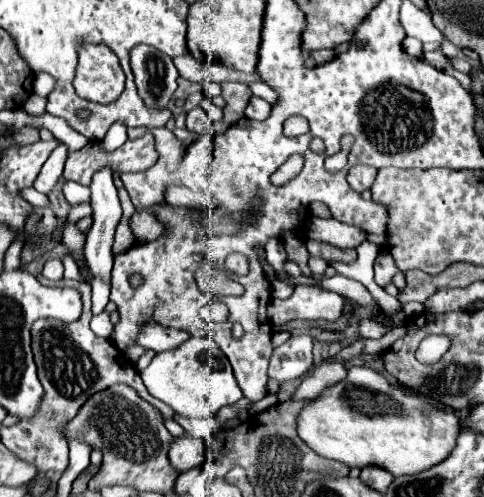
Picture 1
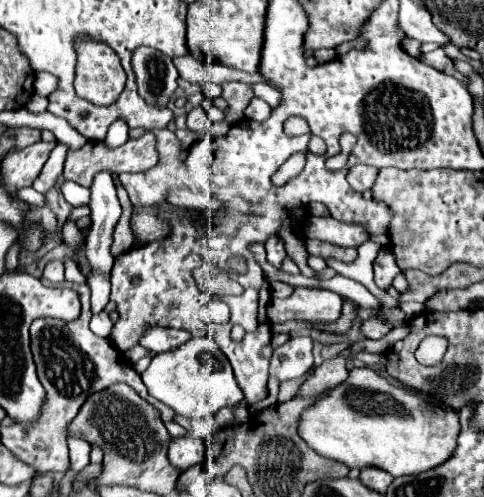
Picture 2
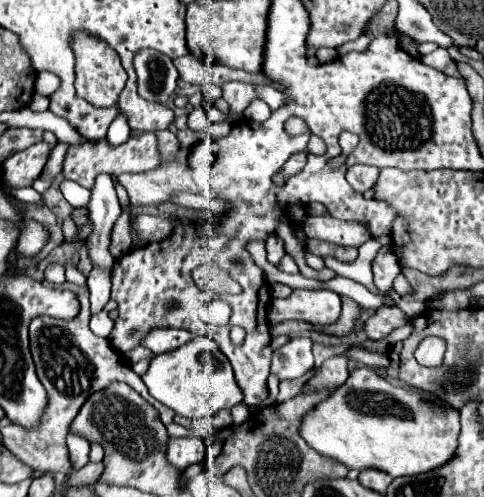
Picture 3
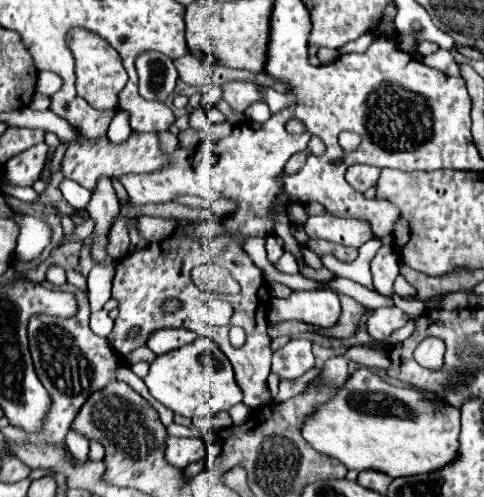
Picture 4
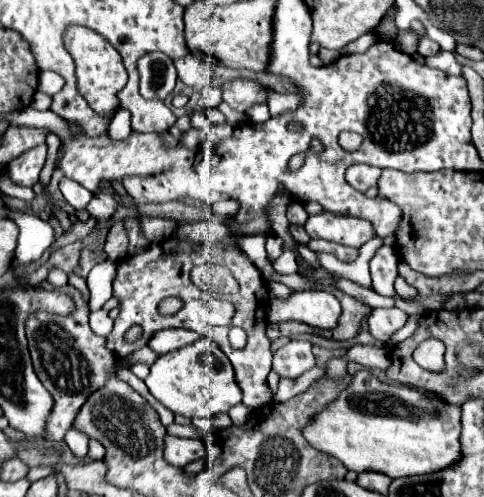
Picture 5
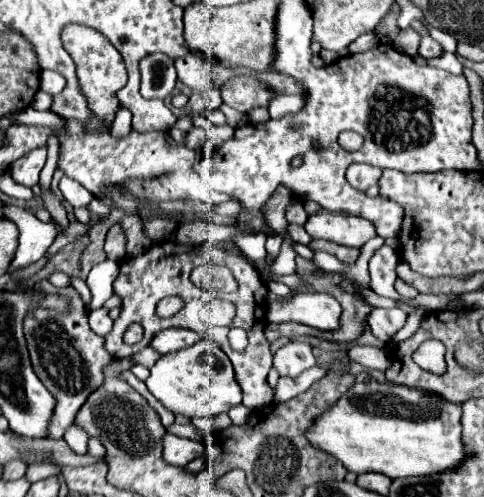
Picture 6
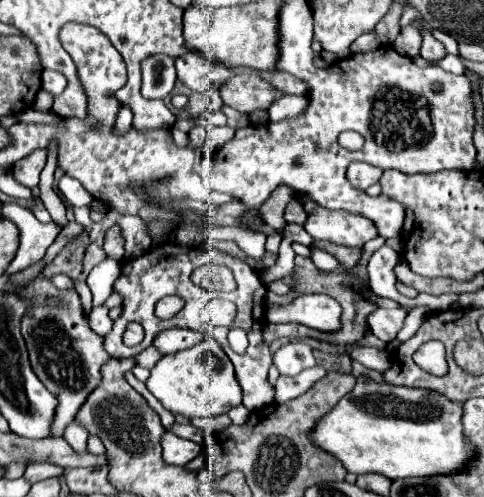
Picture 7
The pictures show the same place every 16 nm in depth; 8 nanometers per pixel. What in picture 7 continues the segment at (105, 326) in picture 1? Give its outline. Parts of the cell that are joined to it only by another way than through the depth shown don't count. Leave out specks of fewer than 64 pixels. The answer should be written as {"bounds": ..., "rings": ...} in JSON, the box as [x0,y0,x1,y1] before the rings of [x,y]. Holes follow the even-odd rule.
{"bounds":[90,306,112,336],"rings":[[[98,306],[92,310],[90,314],[90,326],[98,336],[106,336],[112,328],[112,320],[108,318],[108,308],[106,306]]]}

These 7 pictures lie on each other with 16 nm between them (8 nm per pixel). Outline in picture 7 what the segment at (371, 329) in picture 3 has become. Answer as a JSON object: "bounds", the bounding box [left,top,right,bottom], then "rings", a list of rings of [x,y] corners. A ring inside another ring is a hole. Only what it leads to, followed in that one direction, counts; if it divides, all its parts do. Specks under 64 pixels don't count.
{"bounds":[368,308,406,342],"rings":[[[378,308],[370,318],[368,324],[372,328],[372,334],[376,338],[380,338],[382,342],[392,342],[396,338],[396,334],[402,330],[404,326],[404,318],[406,312],[404,310],[386,310],[386,308]]]}

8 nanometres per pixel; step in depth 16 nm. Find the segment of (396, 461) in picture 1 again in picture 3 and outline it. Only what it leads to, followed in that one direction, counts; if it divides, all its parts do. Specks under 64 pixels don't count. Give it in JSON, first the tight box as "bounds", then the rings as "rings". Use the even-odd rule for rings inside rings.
{"bounds":[300,368,460,478],"rings":[[[356,368],[348,380],[334,390],[334,394],[318,404],[300,426],[300,436],[320,454],[342,462],[348,470],[382,470],[392,478],[398,476],[416,476],[430,470],[436,470],[450,462],[458,448],[460,434],[460,412],[450,406],[442,406],[436,400],[428,400],[420,390],[390,384],[380,378],[370,368]]]}

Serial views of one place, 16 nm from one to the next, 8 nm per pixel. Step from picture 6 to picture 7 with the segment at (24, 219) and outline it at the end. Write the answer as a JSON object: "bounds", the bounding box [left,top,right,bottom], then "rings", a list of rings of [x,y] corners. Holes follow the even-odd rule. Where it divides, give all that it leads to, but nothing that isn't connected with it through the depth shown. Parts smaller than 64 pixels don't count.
{"bounds":[2,202,64,276],"rings":[[[4,202],[2,216],[12,220],[20,228],[20,248],[16,252],[14,262],[6,270],[8,276],[36,264],[44,256],[46,248],[56,240],[56,236],[64,228],[58,222],[50,222],[50,224],[38,222],[28,208],[18,206],[16,202]]]}

